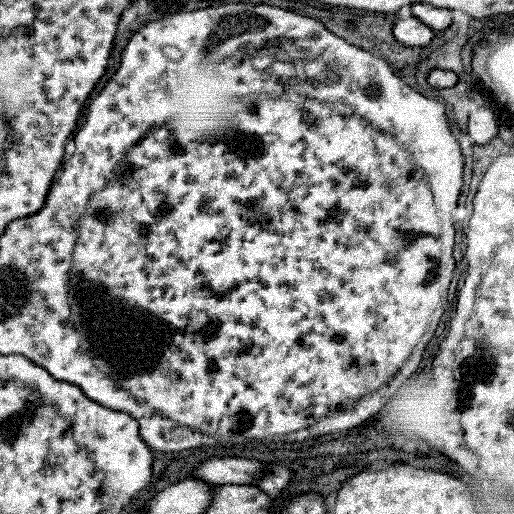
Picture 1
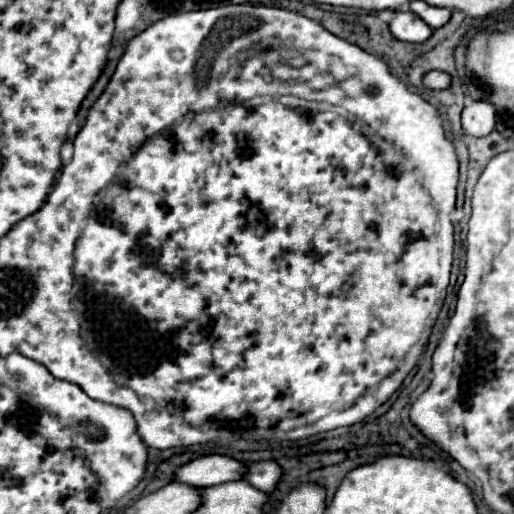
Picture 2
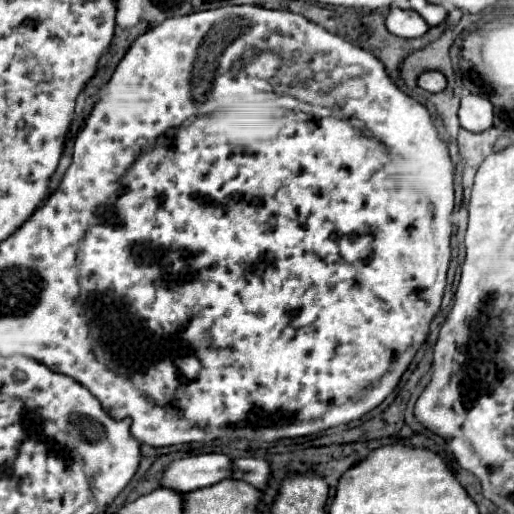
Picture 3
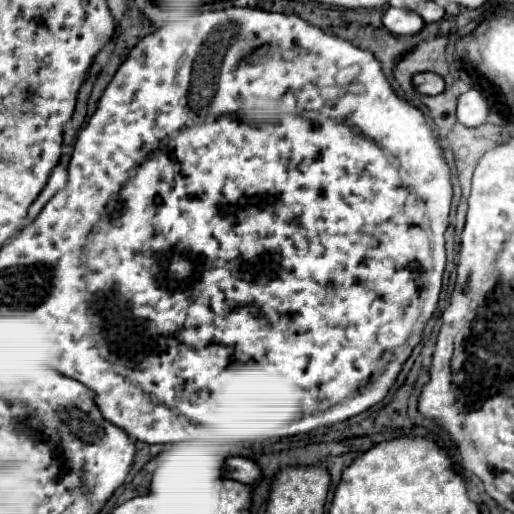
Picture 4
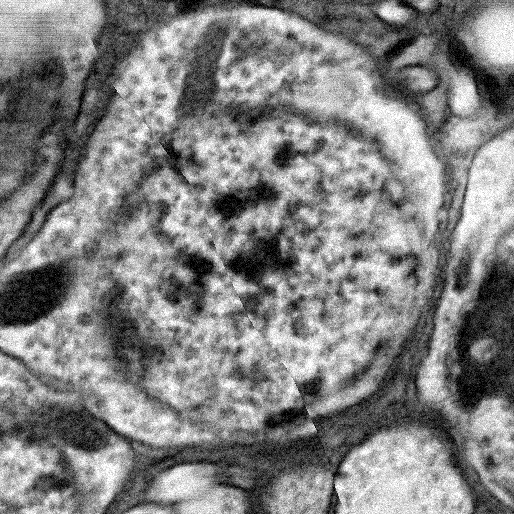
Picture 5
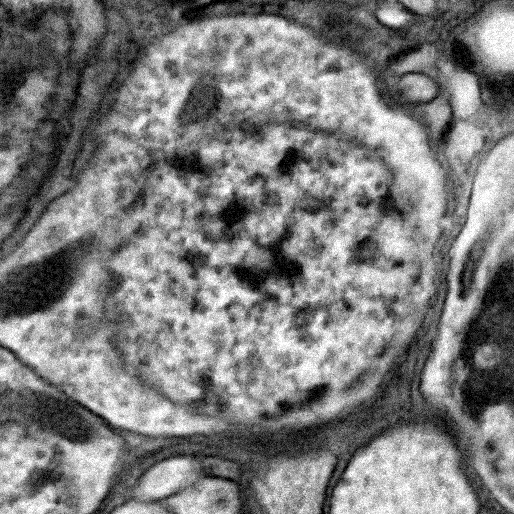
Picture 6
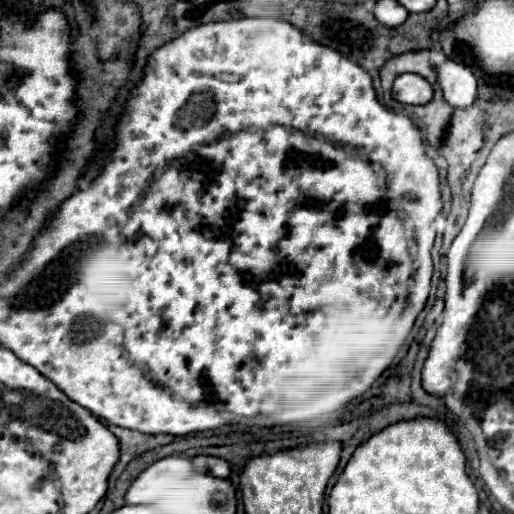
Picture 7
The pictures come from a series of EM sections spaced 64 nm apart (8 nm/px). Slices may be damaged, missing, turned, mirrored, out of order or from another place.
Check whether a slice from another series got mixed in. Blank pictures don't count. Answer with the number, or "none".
none

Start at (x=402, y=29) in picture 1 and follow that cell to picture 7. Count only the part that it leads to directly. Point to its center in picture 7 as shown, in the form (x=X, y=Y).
(x=389, y=12)

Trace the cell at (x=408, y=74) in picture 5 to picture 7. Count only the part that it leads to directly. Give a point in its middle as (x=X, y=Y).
(x=412, y=90)

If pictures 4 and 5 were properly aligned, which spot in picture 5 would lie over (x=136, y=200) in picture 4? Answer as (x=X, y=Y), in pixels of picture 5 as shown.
(x=140, y=207)

